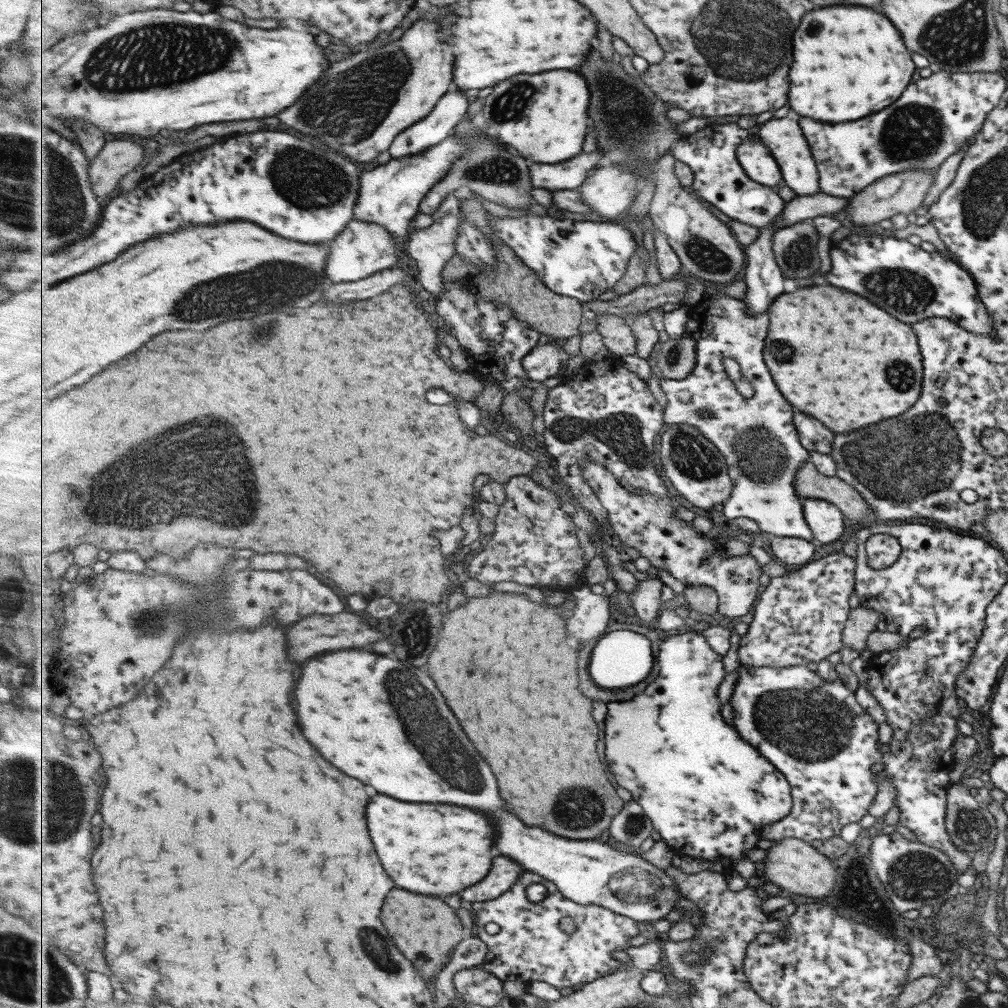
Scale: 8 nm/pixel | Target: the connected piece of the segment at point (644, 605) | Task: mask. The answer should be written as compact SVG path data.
M657 578L641 581L638 588L634 590L632 603L645 626L650 627L660 618L664 610L662 597L665 596L665 588L664 582Z

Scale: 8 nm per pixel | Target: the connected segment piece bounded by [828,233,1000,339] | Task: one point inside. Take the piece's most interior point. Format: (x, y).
(912, 284)

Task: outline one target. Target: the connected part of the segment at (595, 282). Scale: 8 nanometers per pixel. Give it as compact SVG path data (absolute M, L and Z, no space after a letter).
M529 214L520 217L490 217L496 234L510 244L520 258L538 272L538 276L558 294L578 300L599 300L604 293L616 288L638 252L633 230L624 220L597 222L591 220L559 220L546 215Z

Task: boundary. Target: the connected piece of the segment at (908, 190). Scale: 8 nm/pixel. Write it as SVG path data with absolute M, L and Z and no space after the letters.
M910 170L876 180L848 199L848 209L846 209L848 219L860 228L879 224L882 220L891 219L898 214L912 213L921 206L928 189L934 183L933 178L935 174L928 175L923 171Z

